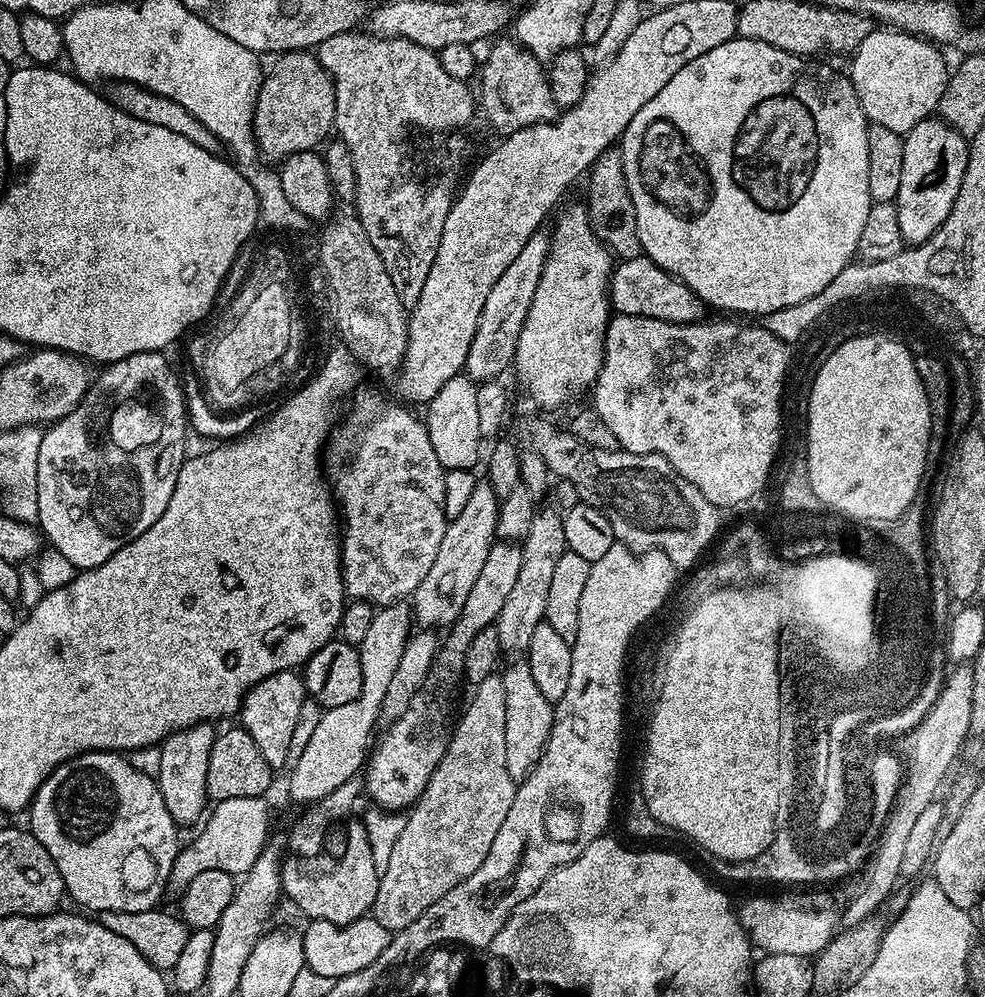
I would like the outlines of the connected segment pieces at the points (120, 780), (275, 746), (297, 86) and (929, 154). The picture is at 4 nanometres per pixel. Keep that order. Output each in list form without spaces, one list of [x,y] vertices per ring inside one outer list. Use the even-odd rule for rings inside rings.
[[[83,752],[81,756],[70,758],[62,762],[45,778],[42,786],[36,791],[36,796],[30,805],[32,812],[32,824],[30,830],[46,846],[46,854],[54,858],[54,866],[58,866],[58,874],[62,874],[65,893],[73,896],[84,908],[93,908],[96,914],[109,912],[110,910],[122,910],[123,912],[145,912],[159,905],[160,895],[168,888],[170,870],[174,866],[174,858],[182,847],[182,839],[178,833],[178,825],[174,818],[170,818],[170,810],[166,810],[166,802],[162,802],[162,790],[159,783],[153,777],[141,774],[130,766],[127,755],[119,752]]]
[[[296,670],[270,674],[268,678],[262,678],[262,682],[253,684],[244,695],[238,713],[239,723],[254,738],[259,753],[273,770],[280,770],[280,767],[288,764],[290,737],[294,734],[294,725],[298,722],[298,713],[302,711],[305,698],[304,678]]]
[[[311,51],[282,52],[275,57],[272,69],[263,73],[260,93],[256,99],[252,134],[257,139],[261,157],[269,156],[275,162],[283,162],[290,154],[311,152],[319,149],[329,139],[336,119],[334,118],[334,86],[326,69]]]
[[[929,118],[919,120],[903,137],[903,142],[902,180],[894,203],[904,243],[915,246],[930,239],[938,226],[946,222],[966,174],[969,141],[944,120]]]

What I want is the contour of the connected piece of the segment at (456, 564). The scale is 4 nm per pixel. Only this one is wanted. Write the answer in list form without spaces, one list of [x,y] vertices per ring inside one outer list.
[[[477,482],[466,506],[449,519],[446,534],[442,534],[442,546],[438,546],[438,554],[434,557],[434,566],[430,566],[426,578],[418,582],[410,597],[411,612],[420,628],[440,630],[443,624],[455,624],[462,614],[462,606],[466,606],[466,598],[470,598],[470,590],[474,590],[482,566],[486,566],[486,554],[490,554],[493,544],[497,543],[500,502],[501,497],[496,496],[490,485]]]

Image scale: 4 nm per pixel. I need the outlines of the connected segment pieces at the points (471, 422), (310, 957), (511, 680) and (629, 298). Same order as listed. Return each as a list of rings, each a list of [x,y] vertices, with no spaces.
[[[465,374],[450,378],[438,390],[438,394],[427,403],[424,421],[427,433],[430,434],[430,442],[433,443],[434,454],[438,462],[442,463],[445,471],[452,469],[475,469],[476,462],[481,461],[480,440],[482,438],[482,426],[484,417],[478,414],[476,405],[477,383]]]
[[[371,914],[358,918],[349,924],[339,925],[325,920],[313,920],[305,925],[305,928],[302,928],[305,965],[311,972],[322,974],[332,981],[341,980],[346,974],[355,974],[358,970],[363,970],[365,966],[370,966],[370,962],[374,962],[374,958],[378,958],[378,954],[382,954],[382,950],[386,950],[386,946],[393,937],[393,933],[388,932],[386,926],[379,924]]]
[[[512,658],[502,669],[502,686],[506,690],[506,770],[510,770],[510,778],[523,782],[535,769],[536,763],[544,752],[550,734],[554,704],[548,701],[538,690],[534,675],[527,659]]]
[[[643,254],[633,260],[620,260],[613,267],[612,279],[608,282],[608,298],[611,307],[621,316],[658,318],[671,324],[694,324],[703,321],[706,316],[704,301],[692,293],[690,286],[662,270],[662,266]]]

